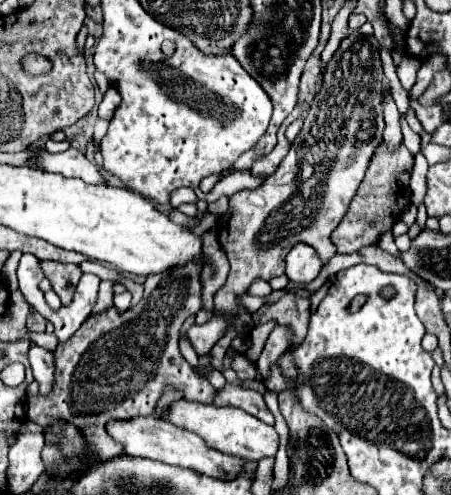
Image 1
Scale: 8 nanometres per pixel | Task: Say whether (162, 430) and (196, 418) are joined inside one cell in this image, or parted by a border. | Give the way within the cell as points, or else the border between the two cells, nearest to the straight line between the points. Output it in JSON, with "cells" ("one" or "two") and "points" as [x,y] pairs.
{"cells":"two","points":[[159,416],[160,419],[168,421],[172,425],[180,426],[182,429],[199,435],[206,442],[206,445],[219,451]]}

